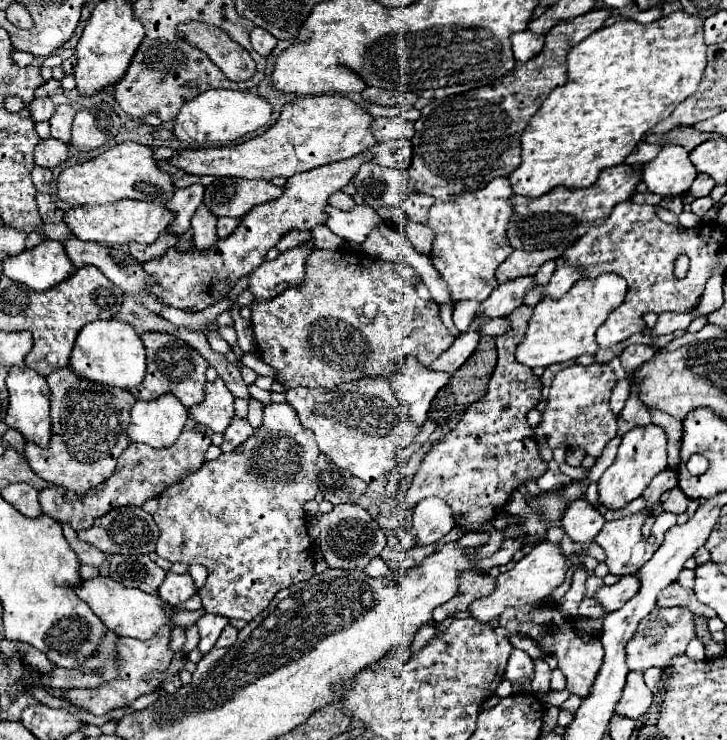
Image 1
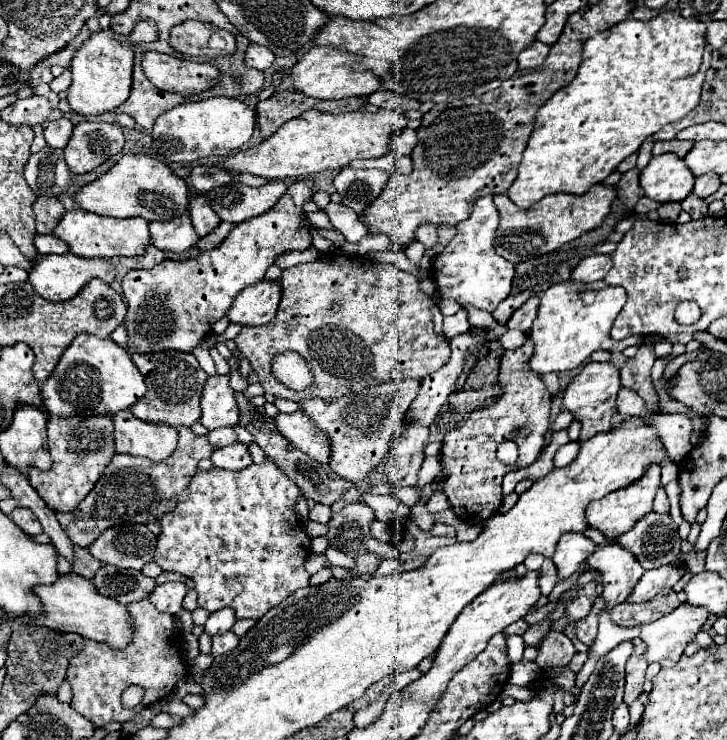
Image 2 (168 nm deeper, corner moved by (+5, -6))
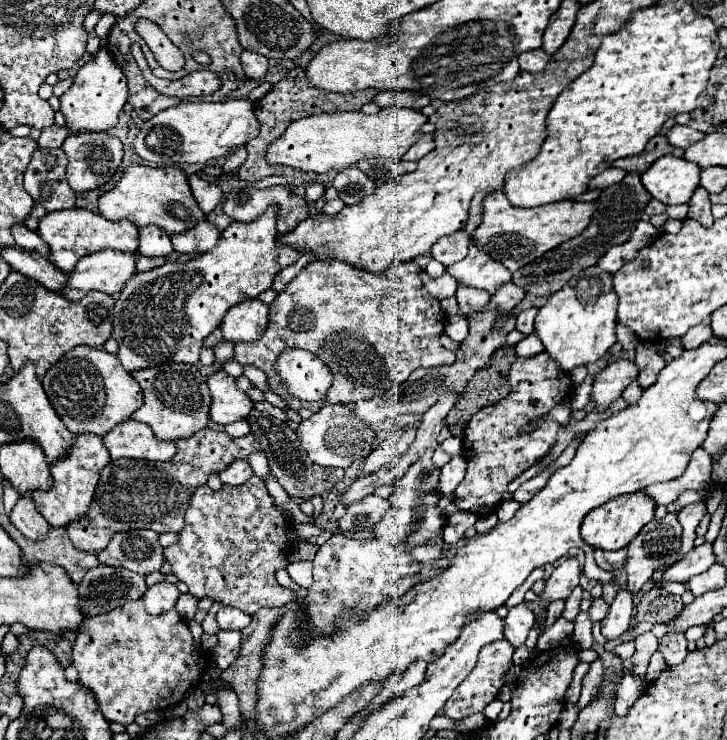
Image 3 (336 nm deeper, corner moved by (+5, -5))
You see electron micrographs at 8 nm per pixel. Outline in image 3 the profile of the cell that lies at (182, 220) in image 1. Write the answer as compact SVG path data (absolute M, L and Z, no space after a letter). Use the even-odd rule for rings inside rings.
M142 227L138 229L138 239L140 245L136 249L138 255L144 257L166 257L168 253L172 253L172 243L166 231L160 231L158 227Z

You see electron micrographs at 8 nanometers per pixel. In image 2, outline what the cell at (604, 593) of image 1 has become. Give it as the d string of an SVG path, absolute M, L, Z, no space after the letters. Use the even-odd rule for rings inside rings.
M660 566L656 570L646 570L626 602L638 604L638 602L650 600L664 588L672 588L680 580L680 576L682 576L682 568L672 568L672 566Z

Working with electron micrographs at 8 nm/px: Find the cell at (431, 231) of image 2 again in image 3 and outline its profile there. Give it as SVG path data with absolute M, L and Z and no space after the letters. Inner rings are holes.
M456 231L448 237L440 237L430 253L436 261L450 267L450 265L454 265L466 257L468 247L470 247L470 237L464 231Z

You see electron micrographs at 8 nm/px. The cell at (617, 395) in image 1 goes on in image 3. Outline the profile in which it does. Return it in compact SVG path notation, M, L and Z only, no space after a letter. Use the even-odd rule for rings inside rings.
M632 381L632 383L624 389L624 393L622 393L622 399L624 399L626 403L636 403L640 397L642 397L642 387L638 385L638 381Z

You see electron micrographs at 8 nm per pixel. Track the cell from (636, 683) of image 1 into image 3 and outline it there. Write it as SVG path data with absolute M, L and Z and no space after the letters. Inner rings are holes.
M642 633L634 639L636 643L636 653L634 653L634 661L636 661L636 667L632 667L630 671L636 673L636 675L644 675L646 673L646 667L648 667L648 661L650 657L656 653L658 649L658 639L654 637L654 633Z

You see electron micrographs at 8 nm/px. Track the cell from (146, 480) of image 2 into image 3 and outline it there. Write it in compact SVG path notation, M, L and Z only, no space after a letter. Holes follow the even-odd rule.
M208 427L192 435L192 439L182 439L180 443L176 443L176 447L178 455L166 463L140 459L110 461L102 471L90 513L66 527L72 543L82 551L98 553L108 545L114 533L120 531L152 529L156 533L178 533L184 527L184 513L196 487L204 485L212 473L218 475L220 471L224 471L230 463L248 459L252 453L262 451L258 439L252 433L234 439L228 433L218 433Z

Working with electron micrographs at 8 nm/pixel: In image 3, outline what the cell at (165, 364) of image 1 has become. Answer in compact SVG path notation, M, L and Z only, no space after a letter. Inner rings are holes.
M164 363L152 369L136 371L132 373L132 377L138 381L144 393L144 405L132 413L132 419L150 425L160 441L186 439L206 427L210 411L210 391L206 379L194 365Z

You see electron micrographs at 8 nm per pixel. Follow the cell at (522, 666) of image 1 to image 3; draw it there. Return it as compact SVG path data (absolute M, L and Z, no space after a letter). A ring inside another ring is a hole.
M524 603L512 607L508 617L506 617L506 621L504 621L504 635L506 635L506 639L514 647L522 647L526 637L528 637L528 631L534 625L534 621L536 621L534 611L530 607L526 607Z

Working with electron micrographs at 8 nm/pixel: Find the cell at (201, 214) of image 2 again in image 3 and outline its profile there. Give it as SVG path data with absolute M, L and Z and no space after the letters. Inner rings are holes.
M196 173L190 175L188 181L190 181L190 187L192 187L192 191L194 191L194 197L196 197L200 209L202 209L206 215L210 215L210 211L224 201L224 193L222 193L222 189L220 189L218 185L214 185L214 183L202 179L202 177L196 175Z

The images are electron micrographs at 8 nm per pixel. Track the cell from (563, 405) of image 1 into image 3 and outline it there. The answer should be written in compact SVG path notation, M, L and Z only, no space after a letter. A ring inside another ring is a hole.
M630 359L614 361L606 369L602 369L596 375L590 395L590 399L596 403L596 409L602 411L610 407L636 377L638 377L638 367Z

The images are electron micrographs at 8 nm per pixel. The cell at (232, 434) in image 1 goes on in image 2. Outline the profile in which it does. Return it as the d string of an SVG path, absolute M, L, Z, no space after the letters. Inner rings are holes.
M234 442L234 444L228 444L228 446L214 450L212 462L214 462L214 466L224 468L224 470L240 470L252 462L252 456L250 456L246 444Z

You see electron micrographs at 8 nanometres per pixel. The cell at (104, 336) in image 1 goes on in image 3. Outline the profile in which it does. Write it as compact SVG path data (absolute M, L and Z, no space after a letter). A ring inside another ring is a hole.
M96 347L72 349L42 377L42 385L64 425L76 435L94 433L104 437L142 405L142 391L136 379L120 365L116 355Z

